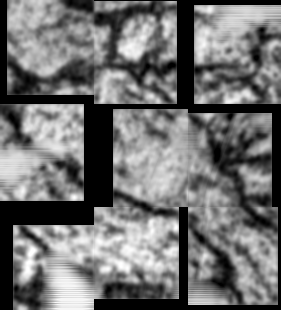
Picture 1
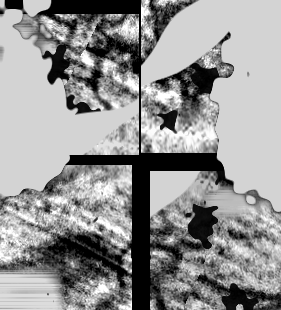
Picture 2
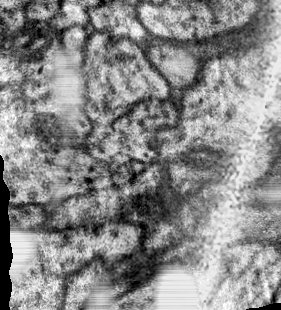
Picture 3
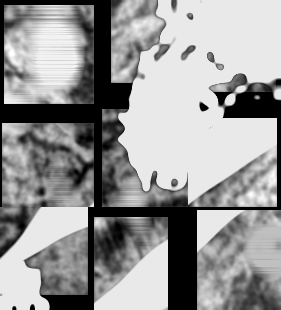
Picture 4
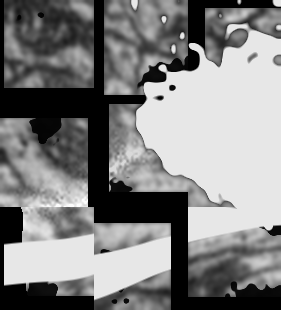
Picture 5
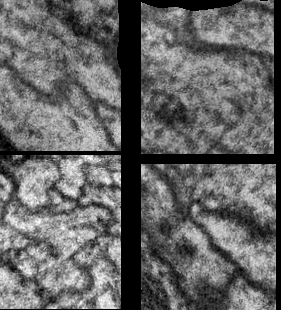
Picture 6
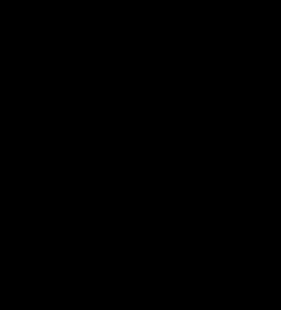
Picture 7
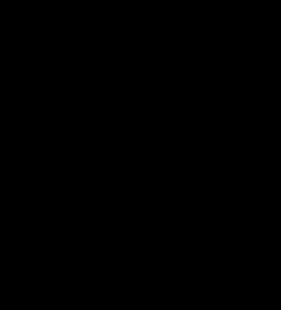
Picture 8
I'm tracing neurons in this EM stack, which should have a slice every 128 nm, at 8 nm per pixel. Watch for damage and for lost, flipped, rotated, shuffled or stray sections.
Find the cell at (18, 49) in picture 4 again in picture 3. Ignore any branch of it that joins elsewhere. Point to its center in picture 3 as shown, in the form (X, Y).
(118, 77)

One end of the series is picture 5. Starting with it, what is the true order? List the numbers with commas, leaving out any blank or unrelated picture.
5, 2, 3, 1, 4, 6

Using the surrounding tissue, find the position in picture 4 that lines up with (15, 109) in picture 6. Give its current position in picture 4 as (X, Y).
(219, 284)

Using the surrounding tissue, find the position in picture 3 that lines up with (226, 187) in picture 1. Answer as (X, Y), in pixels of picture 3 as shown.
(94, 219)

